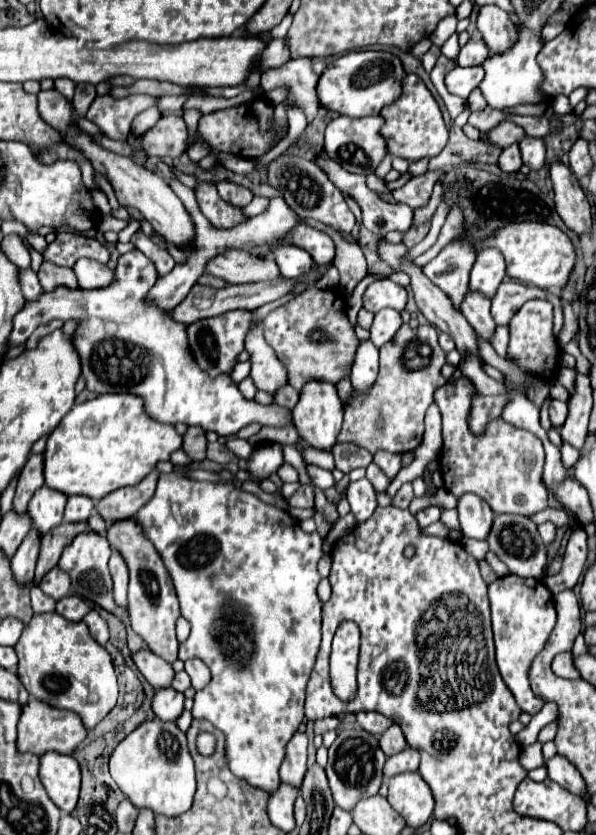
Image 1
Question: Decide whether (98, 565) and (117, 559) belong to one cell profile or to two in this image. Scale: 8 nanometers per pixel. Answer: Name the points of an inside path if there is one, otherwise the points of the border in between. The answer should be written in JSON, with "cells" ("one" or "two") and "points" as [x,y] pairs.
{"cells":"two","points":[[112,550],[112,554],[109,560],[109,570],[113,579],[114,599],[117,601],[118,605],[127,608]]}

